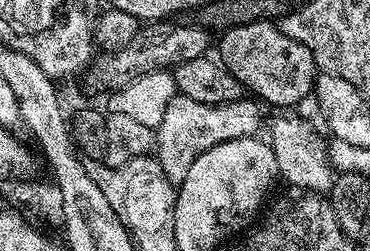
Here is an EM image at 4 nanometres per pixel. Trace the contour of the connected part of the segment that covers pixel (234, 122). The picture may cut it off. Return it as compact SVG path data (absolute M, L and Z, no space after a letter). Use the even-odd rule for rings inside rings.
M174 95L163 113L163 121L155 129L155 158L163 169L167 181L175 185L181 184L183 177L187 177L187 169L195 165L198 157L207 149L232 139L243 139L258 134L261 127L260 102L252 98L242 97L230 103L207 105L199 101L191 101L191 97Z

